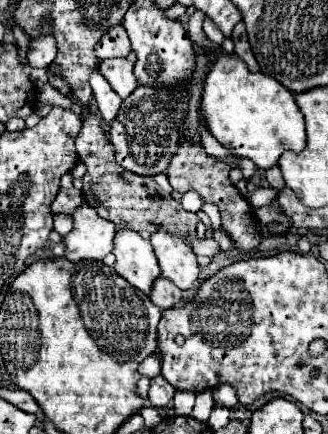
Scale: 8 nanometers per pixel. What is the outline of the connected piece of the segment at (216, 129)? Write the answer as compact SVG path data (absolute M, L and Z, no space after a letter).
M224 54L204 80L202 98L198 106L204 128L232 154L250 158L258 168L274 166L284 150L300 152L306 144L304 116L278 80L262 72L250 72L236 54Z

